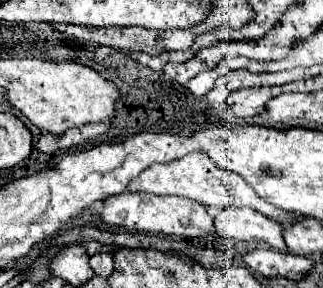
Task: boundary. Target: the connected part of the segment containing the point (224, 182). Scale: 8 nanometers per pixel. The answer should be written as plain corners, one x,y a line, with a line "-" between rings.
203,151
189,153
183,159
177,159
171,163
151,165
141,175
137,175
129,183
127,189
129,191
147,191
147,193
155,193
155,195
181,195
181,197
189,197
189,199
201,201
207,207
217,207
217,209
225,209
227,205
257,209
257,205
259,205
259,197
251,191
251,187
237,173
215,167
211,157
207,157
207,153
203,153

